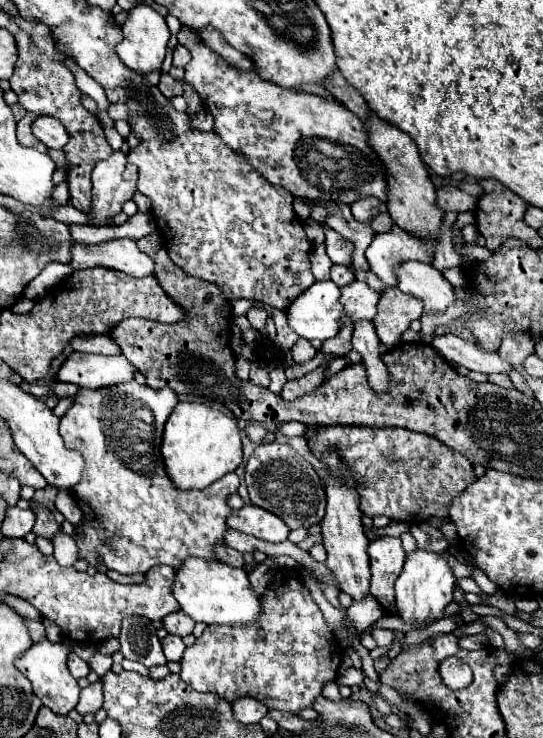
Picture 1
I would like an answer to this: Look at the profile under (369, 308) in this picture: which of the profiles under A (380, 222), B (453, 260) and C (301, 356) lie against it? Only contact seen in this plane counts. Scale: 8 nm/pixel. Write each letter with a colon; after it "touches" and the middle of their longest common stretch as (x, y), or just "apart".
A: apart
B: apart
C: apart

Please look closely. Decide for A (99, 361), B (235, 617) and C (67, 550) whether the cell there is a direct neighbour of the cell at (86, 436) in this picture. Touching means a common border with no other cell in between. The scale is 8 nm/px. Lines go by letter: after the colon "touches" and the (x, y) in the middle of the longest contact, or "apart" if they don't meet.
A: touches (107, 385)
B: touches (194, 556)
C: touches (77, 546)

